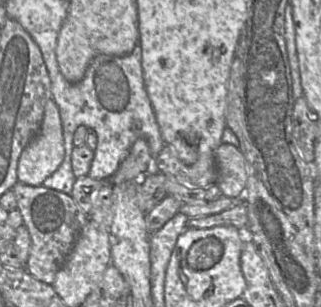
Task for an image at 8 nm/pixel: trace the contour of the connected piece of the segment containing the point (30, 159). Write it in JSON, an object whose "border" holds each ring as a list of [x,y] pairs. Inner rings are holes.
{"border":[[[52,99],[45,104],[44,116],[38,134],[24,148],[17,167],[18,181],[34,187],[43,186],[44,180],[52,175],[62,164],[65,157],[63,129],[59,109]]]}

